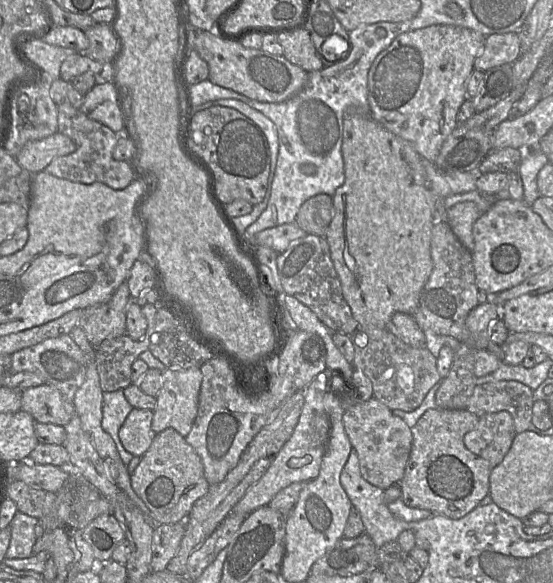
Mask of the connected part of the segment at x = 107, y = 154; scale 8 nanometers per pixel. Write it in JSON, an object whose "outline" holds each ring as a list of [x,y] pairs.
{"outline":[[[70,103],[57,105],[57,112],[58,132],[72,139],[77,149],[69,155],[53,159],[44,171],[73,182],[83,184],[100,182],[114,190],[126,188],[133,181],[132,172],[126,161],[113,158],[113,150],[119,135],[100,122],[89,119],[80,109],[74,108]]]}

